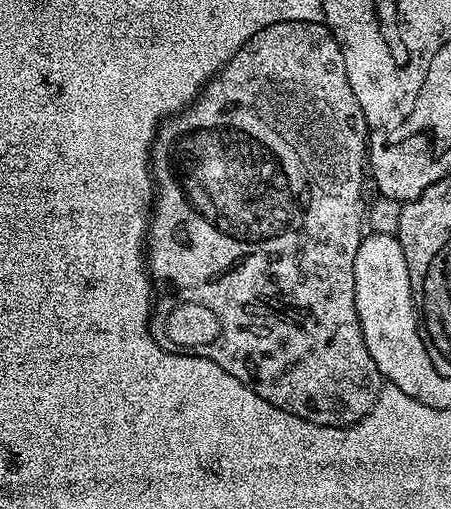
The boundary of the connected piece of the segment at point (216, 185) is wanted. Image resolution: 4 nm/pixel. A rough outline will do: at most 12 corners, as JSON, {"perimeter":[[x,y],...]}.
{"perimeter":[[260,29],[154,139],[148,330],[350,427],[364,109]]}

